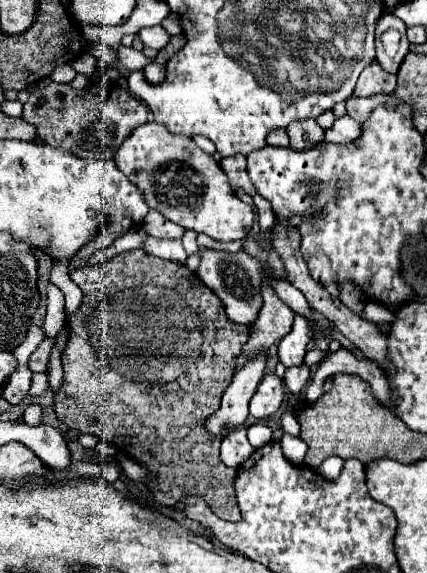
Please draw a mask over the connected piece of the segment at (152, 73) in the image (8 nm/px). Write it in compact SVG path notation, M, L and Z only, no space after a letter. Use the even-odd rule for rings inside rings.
M148 63L142 73L144 73L144 77L146 77L148 83L162 83L164 75L166 75L166 69L160 67L160 65L156 65L156 63Z

